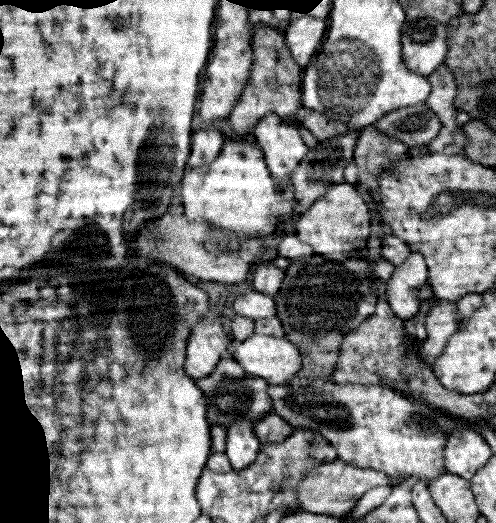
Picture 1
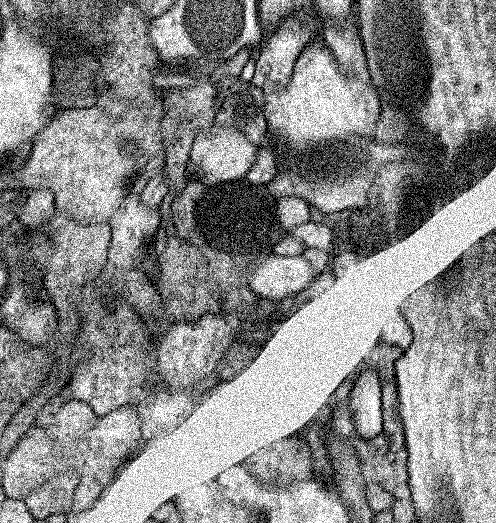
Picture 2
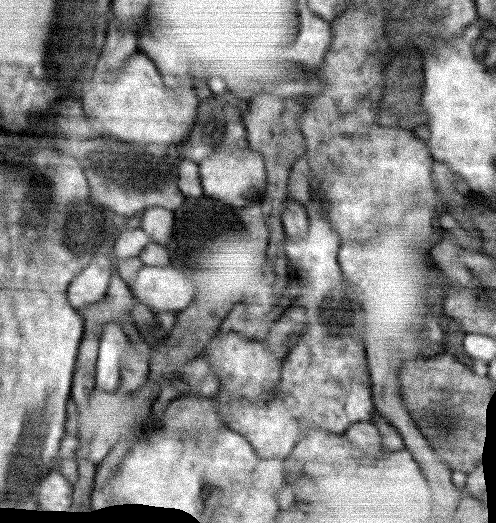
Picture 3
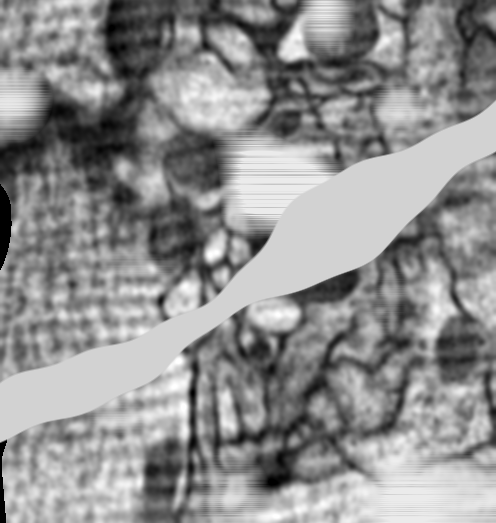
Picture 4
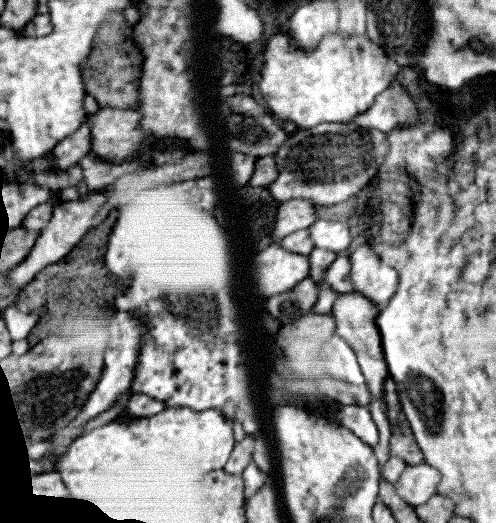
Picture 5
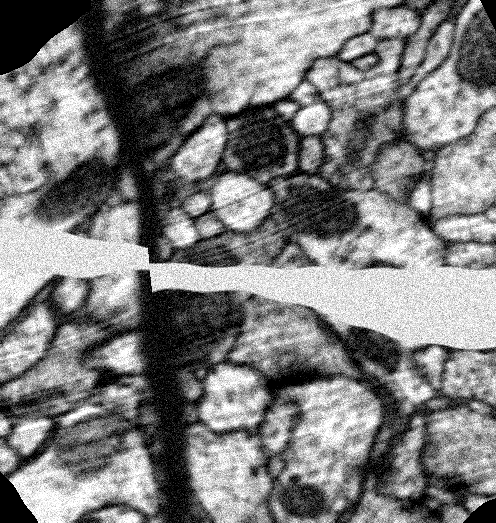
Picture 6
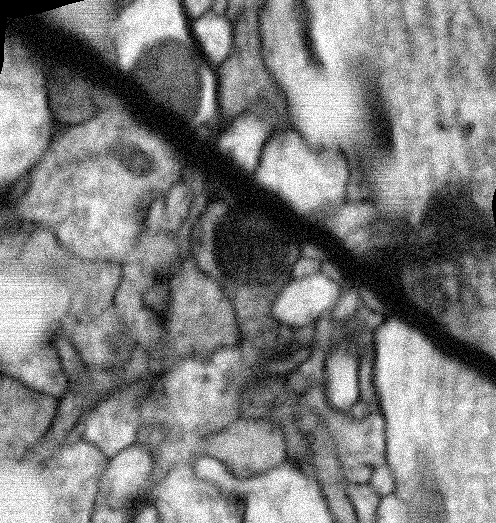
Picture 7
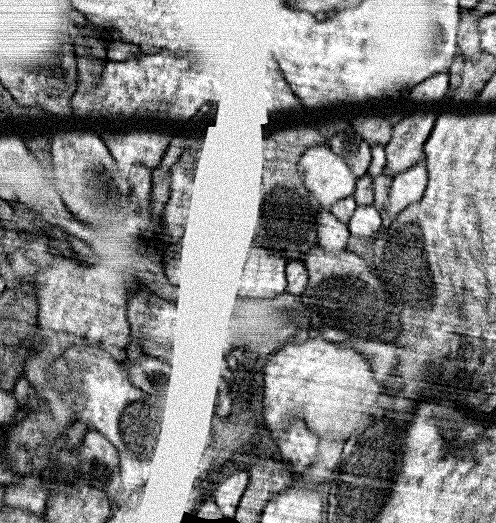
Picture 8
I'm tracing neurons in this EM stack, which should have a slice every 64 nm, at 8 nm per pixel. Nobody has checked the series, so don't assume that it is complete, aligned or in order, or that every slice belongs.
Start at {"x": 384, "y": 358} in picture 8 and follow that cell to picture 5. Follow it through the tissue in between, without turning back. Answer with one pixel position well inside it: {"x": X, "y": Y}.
{"x": 395, "y": 108}

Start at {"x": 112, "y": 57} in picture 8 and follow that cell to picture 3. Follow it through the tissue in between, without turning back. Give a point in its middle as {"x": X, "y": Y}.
{"x": 365, "y": 437}

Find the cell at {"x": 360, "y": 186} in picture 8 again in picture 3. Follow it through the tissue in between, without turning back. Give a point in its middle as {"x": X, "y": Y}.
{"x": 127, "y": 269}

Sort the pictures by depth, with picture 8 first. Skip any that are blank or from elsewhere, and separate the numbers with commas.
8, 5, 4, 3, 2, 7, 1, 6

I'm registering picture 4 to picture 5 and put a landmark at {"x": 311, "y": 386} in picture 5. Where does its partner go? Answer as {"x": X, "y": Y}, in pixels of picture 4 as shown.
{"x": 267, "y": 449}

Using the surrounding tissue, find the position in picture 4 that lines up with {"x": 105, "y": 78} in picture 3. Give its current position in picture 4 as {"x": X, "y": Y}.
{"x": 174, "y": 74}

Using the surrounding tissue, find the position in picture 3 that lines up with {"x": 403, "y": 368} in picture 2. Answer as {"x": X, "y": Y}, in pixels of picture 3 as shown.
{"x": 75, "y": 325}

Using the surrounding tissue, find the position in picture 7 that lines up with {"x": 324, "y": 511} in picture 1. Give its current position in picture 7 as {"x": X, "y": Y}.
{"x": 258, "y": 473}

